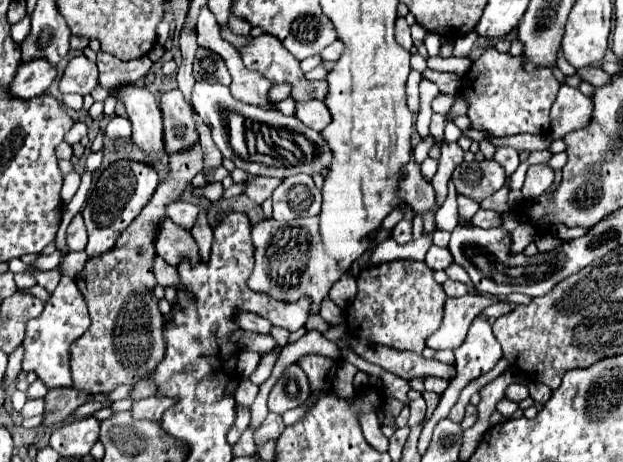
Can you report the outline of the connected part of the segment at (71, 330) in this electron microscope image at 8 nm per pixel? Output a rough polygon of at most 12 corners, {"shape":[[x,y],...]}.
{"shape":[[72,277],[28,321],[22,369],[72,387],[68,349],[90,327]]}

